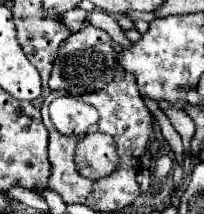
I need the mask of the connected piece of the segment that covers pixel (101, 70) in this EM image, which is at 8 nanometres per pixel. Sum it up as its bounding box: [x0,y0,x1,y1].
[48,22,116,96]

